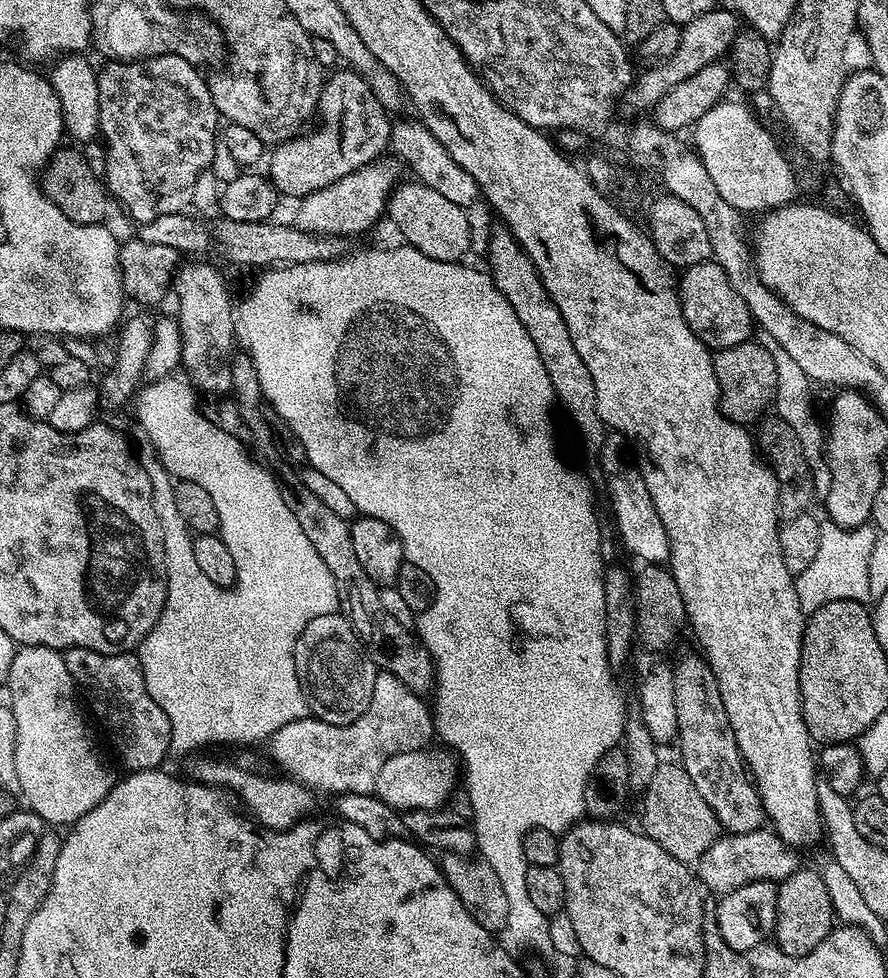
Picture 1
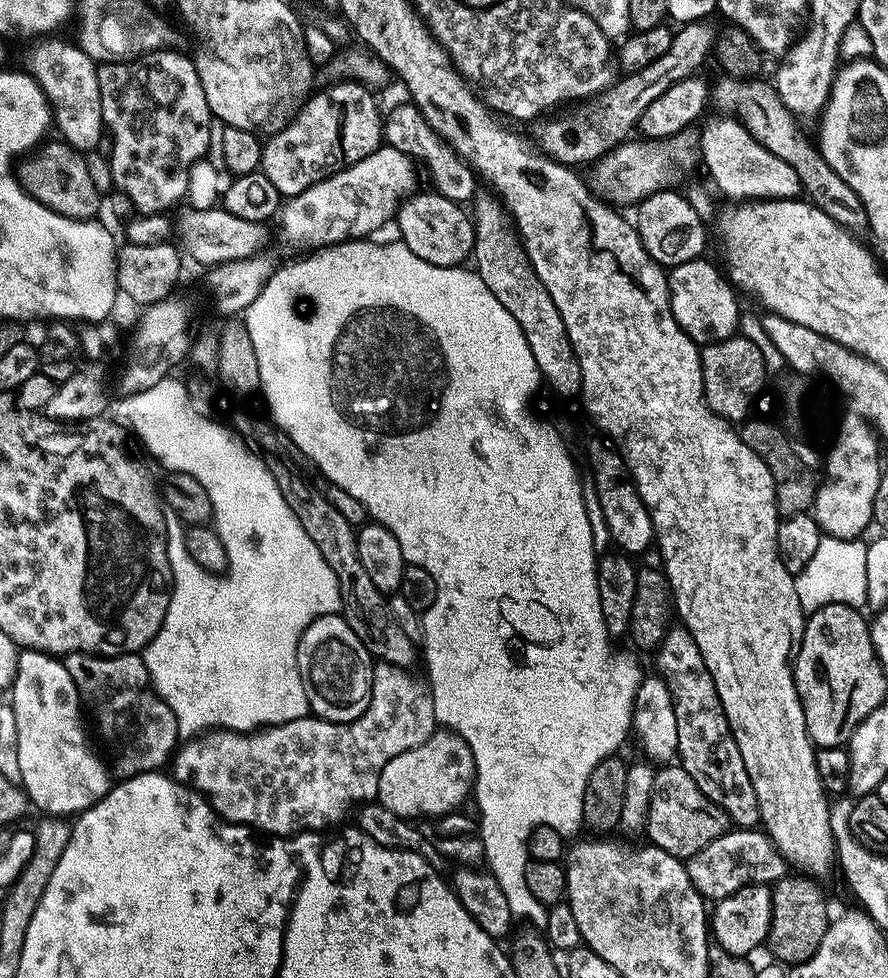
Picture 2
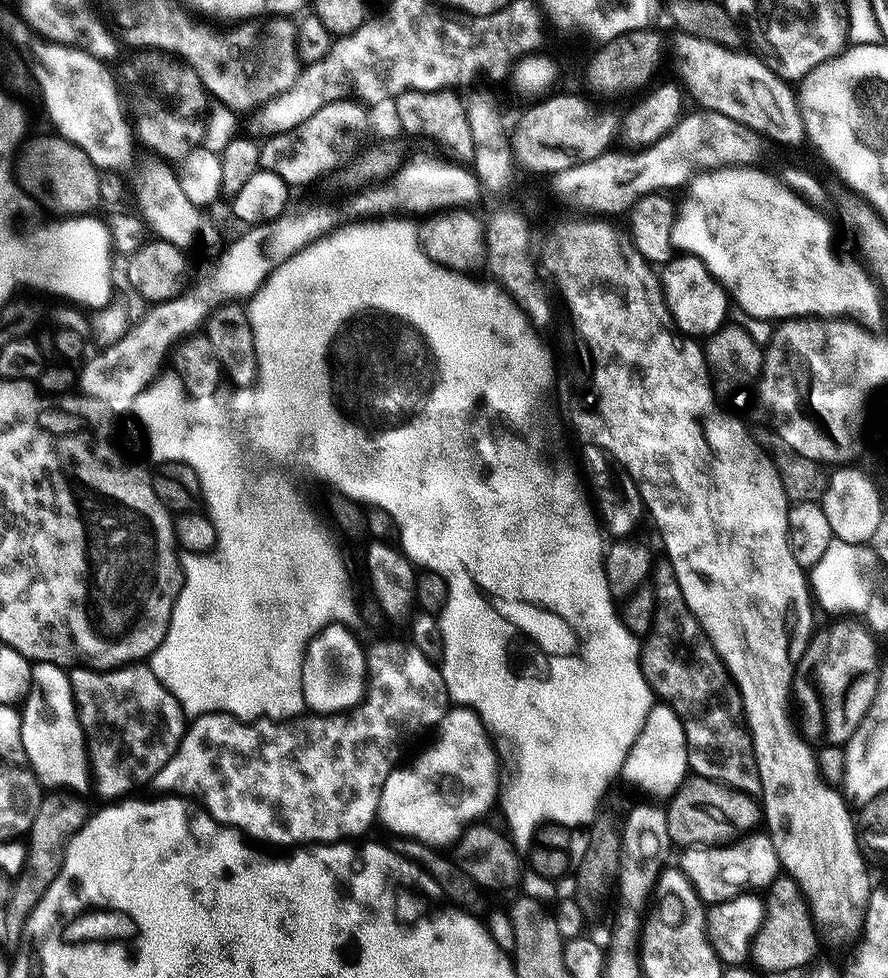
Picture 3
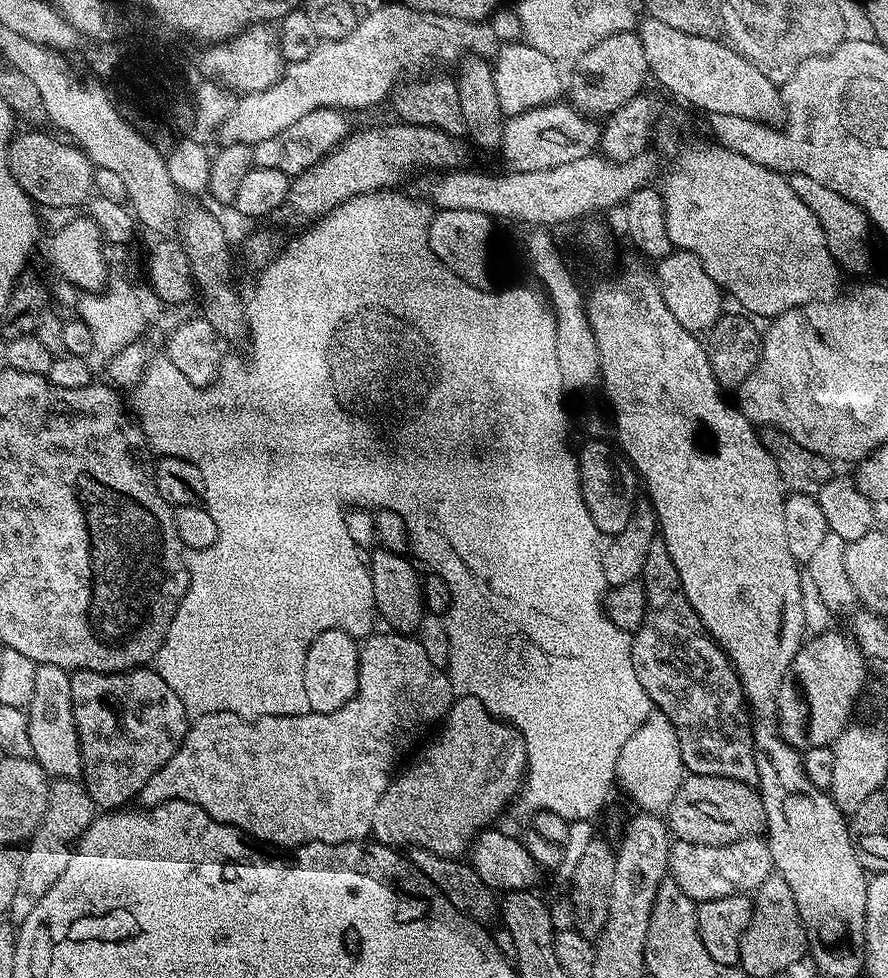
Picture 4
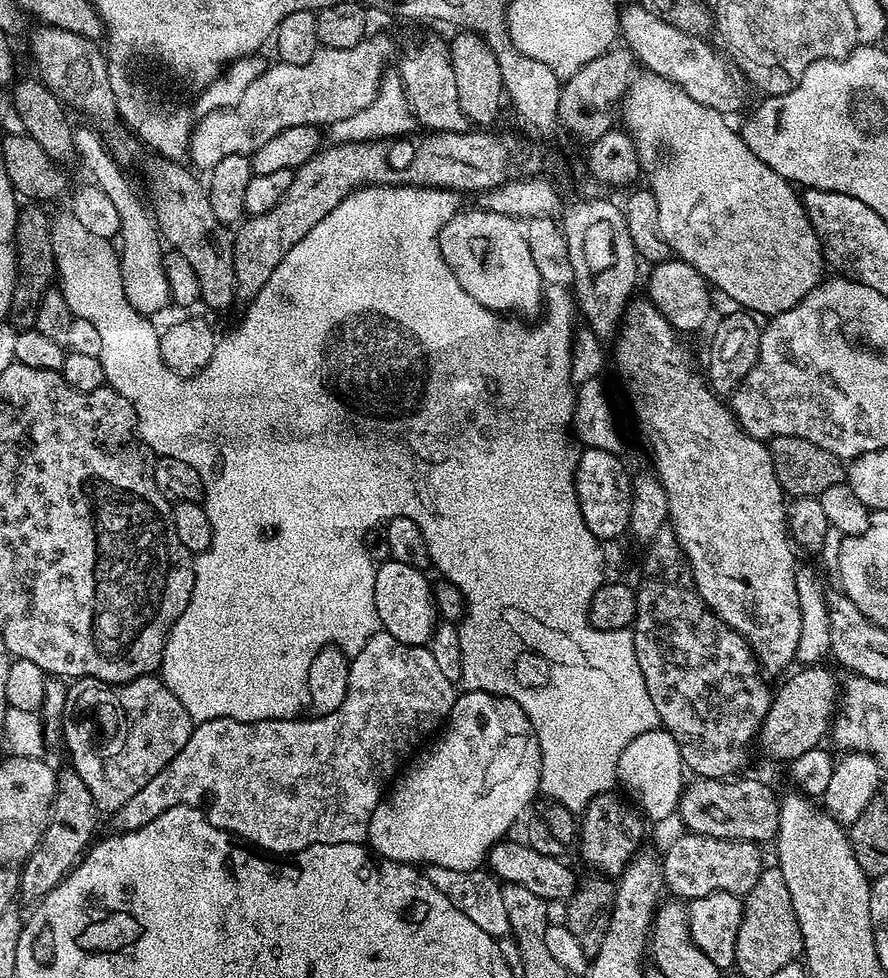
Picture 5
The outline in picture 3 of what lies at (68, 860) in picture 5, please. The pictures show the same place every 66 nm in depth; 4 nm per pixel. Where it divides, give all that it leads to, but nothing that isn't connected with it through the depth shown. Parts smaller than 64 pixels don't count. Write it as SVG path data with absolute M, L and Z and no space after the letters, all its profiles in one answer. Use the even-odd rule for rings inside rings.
M48 794L40 801L38 814L34 814L34 822L26 834L28 853L24 868L11 881L6 893L8 901L4 904L4 936L12 946L19 945L24 939L24 927L30 914L34 914L34 906L42 902L42 894L46 894L46 890L50 890L50 882L58 878L70 838L74 838L90 815L90 808L80 800L83 799L76 794Z

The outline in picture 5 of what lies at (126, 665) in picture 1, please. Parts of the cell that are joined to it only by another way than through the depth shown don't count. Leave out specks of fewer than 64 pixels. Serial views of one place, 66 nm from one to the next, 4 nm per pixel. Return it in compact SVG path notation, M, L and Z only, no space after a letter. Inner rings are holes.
M156 674L125 684L107 684L85 676L73 679L67 690L62 729L64 744L72 755L70 767L94 794L97 813L114 814L186 746L194 722L186 706Z

